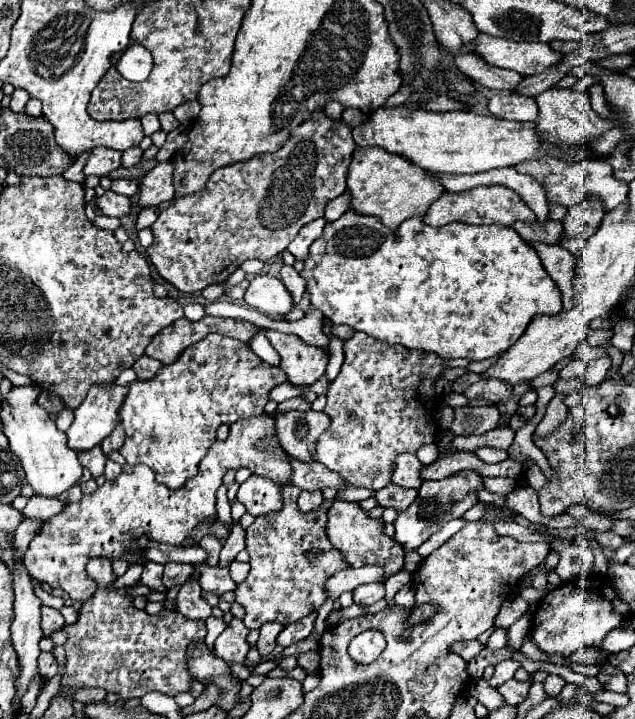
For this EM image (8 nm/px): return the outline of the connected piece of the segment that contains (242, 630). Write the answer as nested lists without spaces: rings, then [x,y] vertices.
[[[234,618],[226,630],[216,638],[214,642],[214,652],[224,658],[228,664],[236,662],[236,664],[246,664],[246,654],[250,650],[248,642],[246,642],[246,626],[242,620]]]

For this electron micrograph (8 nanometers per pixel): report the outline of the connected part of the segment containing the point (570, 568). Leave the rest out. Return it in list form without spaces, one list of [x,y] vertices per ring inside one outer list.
[[[562,540],[556,542],[556,552],[560,554],[560,562],[556,566],[556,574],[562,580],[572,580],[582,574],[590,574],[594,568],[594,556],[586,546],[578,544],[564,544]]]

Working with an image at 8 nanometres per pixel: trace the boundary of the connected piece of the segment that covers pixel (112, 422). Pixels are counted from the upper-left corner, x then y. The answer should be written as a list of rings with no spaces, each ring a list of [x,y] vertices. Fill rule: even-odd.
[[[118,384],[90,386],[84,402],[74,410],[74,424],[66,432],[70,448],[88,450],[110,436],[114,426],[120,424],[120,406],[126,390],[126,386]]]

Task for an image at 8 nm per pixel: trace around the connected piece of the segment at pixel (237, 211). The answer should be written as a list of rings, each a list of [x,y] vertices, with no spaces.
[[[314,112],[310,120],[292,130],[290,140],[272,154],[258,154],[250,160],[218,168],[204,190],[182,196],[170,208],[160,210],[158,220],[152,224],[154,244],[148,248],[150,262],[158,274],[174,284],[180,292],[196,292],[210,284],[226,282],[226,278],[246,260],[258,258],[268,262],[282,254],[294,240],[298,230],[308,222],[320,218],[330,200],[346,190],[346,174],[352,162],[356,144],[352,130],[342,120],[330,120],[324,112]]]

